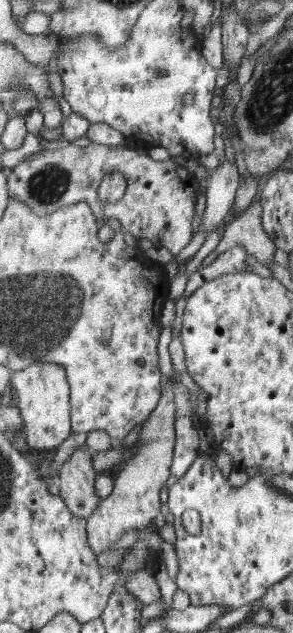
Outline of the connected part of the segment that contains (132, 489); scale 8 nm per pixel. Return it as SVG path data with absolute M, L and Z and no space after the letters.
M168 379L165 384L160 404L151 417L143 425L139 436L140 447L134 457L130 457L115 478L113 492L100 502L92 517L87 520L89 544L98 554L108 550L112 543L116 543L122 535L135 529L142 531L150 526L152 520L158 517L162 510L162 487L172 477L175 446L177 442L176 399L174 399L174 385Z

